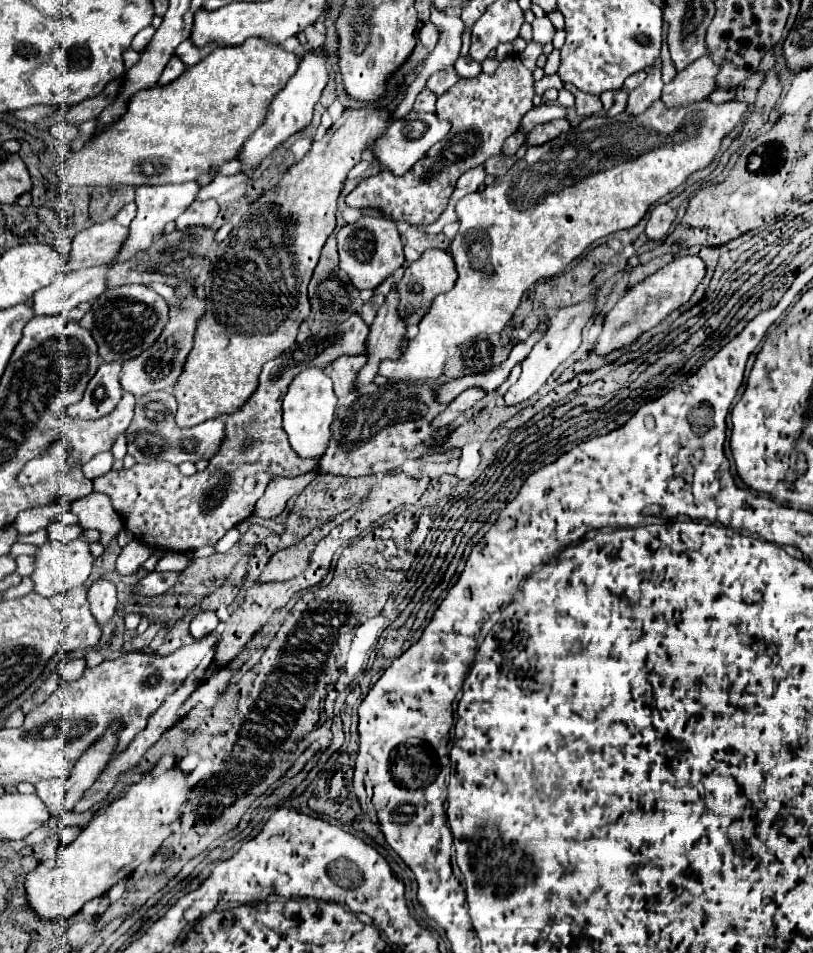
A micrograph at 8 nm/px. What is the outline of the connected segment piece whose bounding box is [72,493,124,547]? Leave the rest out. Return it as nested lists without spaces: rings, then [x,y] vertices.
[[[90,493],[72,501],[72,513],[78,517],[84,529],[100,531],[100,541],[104,547],[124,527],[118,513],[114,513],[114,507],[110,505],[110,499],[100,493]]]

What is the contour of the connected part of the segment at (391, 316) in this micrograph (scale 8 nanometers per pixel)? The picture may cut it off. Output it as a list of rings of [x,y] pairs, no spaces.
[[[396,287],[388,293],[384,305],[378,309],[374,323],[370,325],[370,335],[366,341],[366,365],[358,373],[358,387],[366,387],[374,381],[378,365],[384,359],[396,359],[402,355],[402,341],[406,339],[406,321],[398,313],[400,295]]]

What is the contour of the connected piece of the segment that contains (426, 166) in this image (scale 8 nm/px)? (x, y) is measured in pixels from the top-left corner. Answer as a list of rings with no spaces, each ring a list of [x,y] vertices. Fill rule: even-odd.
[[[506,57],[494,75],[480,73],[474,79],[460,79],[450,91],[438,97],[438,117],[450,121],[448,135],[434,145],[426,157],[422,157],[404,177],[394,177],[380,171],[358,183],[358,187],[346,195],[346,205],[354,209],[378,209],[382,217],[404,221],[408,225],[430,225],[442,215],[448,199],[456,187],[456,181],[468,169],[486,163],[490,157],[502,151],[502,143],[508,135],[516,133],[522,117],[532,109],[534,77],[532,71],[514,57]]]

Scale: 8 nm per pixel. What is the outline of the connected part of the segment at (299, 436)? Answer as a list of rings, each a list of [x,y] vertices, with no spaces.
[[[308,367],[294,377],[284,397],[282,411],[284,411],[284,431],[288,433],[292,449],[296,449],[300,457],[318,457],[324,453],[330,437],[330,425],[334,421],[334,409],[336,395],[332,389],[332,381],[324,373],[324,369]]]

